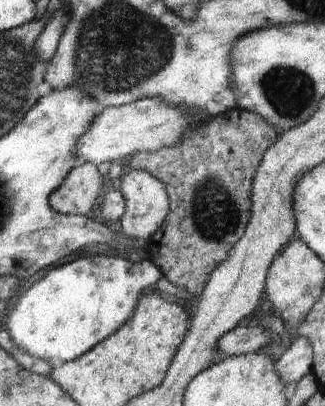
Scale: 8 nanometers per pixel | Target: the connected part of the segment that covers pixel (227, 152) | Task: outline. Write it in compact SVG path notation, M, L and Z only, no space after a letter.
M240 108L230 109L212 117L210 121L200 123L196 129L190 129L182 143L174 147L160 147L158 151L138 151L124 162L126 171L142 169L158 177L167 190L169 211L156 234L147 239L147 259L152 261L166 279L198 297L206 286L210 273L228 259L230 249L244 235L250 221L250 197L252 197L252 179L264 157L264 151L276 143L279 130L266 123L260 115Z

